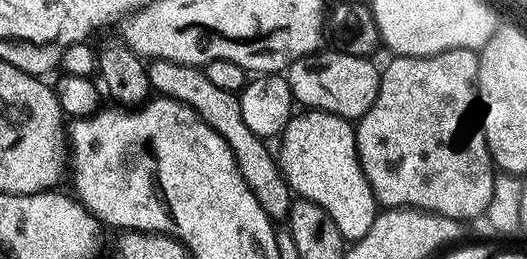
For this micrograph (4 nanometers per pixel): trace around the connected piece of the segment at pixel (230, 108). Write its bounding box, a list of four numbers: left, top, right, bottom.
[147,60,294,221]

